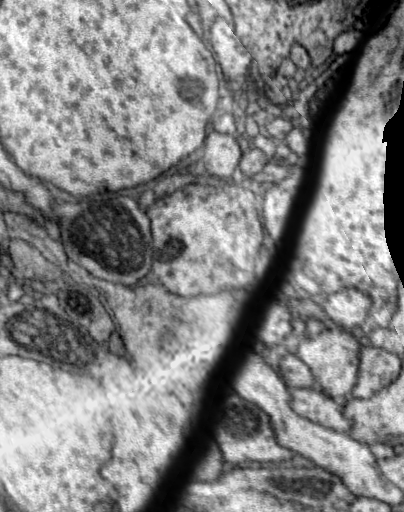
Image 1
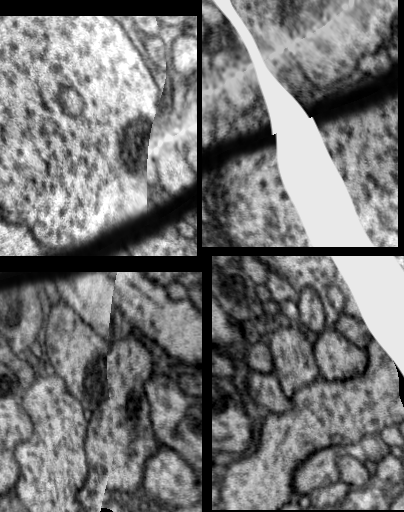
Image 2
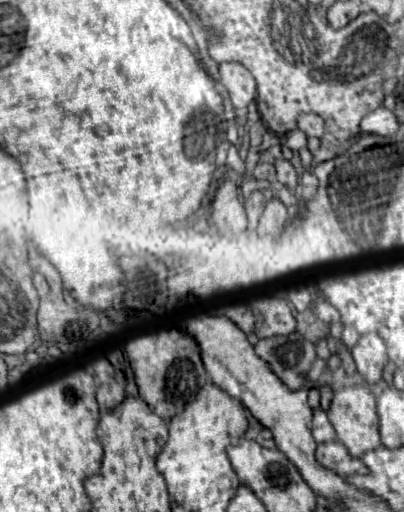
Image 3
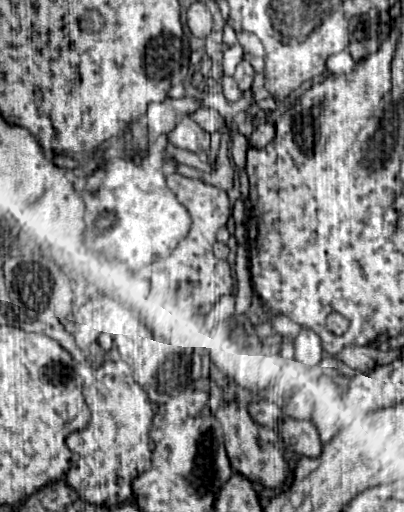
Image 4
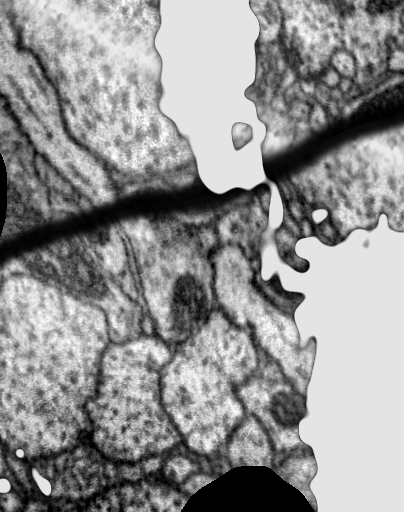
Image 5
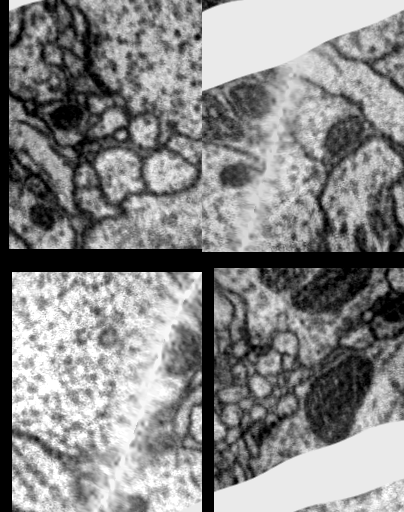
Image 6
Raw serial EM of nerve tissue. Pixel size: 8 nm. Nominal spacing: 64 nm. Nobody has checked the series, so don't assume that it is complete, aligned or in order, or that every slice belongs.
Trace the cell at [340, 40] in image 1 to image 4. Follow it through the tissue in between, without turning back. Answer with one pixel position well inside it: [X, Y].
[340, 63]

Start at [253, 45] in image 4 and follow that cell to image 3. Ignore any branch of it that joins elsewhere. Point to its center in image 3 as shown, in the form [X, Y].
[312, 124]

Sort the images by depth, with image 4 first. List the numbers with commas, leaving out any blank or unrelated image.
4, 2, 6, 3, 5, 1

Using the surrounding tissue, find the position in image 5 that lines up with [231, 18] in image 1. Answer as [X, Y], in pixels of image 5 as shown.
[278, 14]

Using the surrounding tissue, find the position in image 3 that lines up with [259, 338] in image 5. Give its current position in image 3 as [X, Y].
[251, 405]

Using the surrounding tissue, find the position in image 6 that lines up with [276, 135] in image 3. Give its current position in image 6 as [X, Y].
[255, 357]

